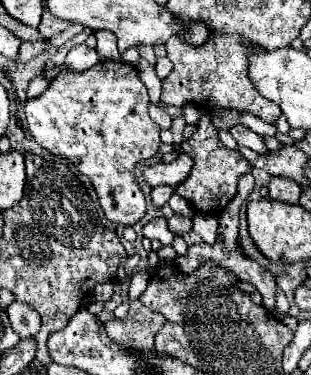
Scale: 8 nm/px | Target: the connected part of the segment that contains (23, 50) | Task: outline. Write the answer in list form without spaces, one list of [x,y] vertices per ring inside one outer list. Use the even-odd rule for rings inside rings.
[[[35,40],[35,42],[23,42],[19,48],[19,58],[17,62],[27,62],[39,54],[43,54],[49,46],[49,40]]]

